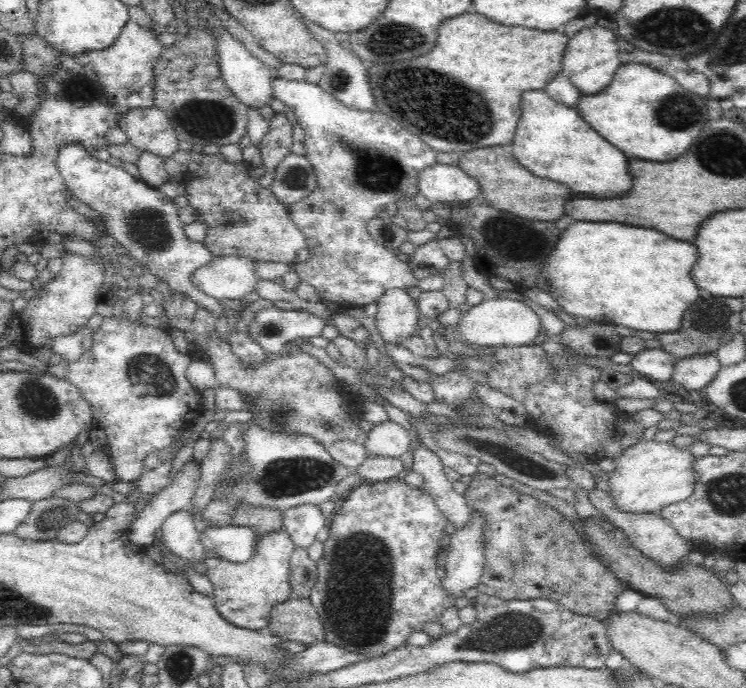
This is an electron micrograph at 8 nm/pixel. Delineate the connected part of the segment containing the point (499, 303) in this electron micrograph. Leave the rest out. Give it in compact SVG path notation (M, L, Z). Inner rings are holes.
M496 297L484 299L468 313L464 313L456 328L451 331L451 337L463 340L466 344L475 344L475 346L520 347L540 341L541 328L538 313L532 311L524 301Z

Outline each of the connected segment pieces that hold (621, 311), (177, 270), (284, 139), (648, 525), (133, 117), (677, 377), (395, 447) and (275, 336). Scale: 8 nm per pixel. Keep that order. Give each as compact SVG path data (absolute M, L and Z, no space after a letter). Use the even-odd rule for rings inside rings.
M574 222L574 224L570 224L570 226L562 232L562 236L560 236L558 242L556 242L556 248L554 248L552 254L546 258L546 262L540 264L540 272L544 274L546 291L556 300L562 311L574 317L581 317L586 321L611 322L617 326L625 326L626 329L664 333L674 332L674 330L680 328L686 308L689 308L695 300L698 300L698 296L700 296L698 293L699 286L696 286L696 283L690 276L690 270L692 270L696 258L698 258L698 249L694 248L690 242L674 240L674 238L670 238L670 236L664 236L662 232L652 230L652 228L644 230L644 228L638 228L638 226L616 224L616 222Z
M76 143L60 147L57 163L71 194L103 216L105 227L98 226L101 234L119 242L133 260L145 264L159 280L168 282L172 291L187 294L198 306L214 313L216 318L225 312L218 299L208 296L192 282L192 273L210 262L213 256L203 242L192 242L184 235L183 223L172 199L151 187L149 181L136 180L122 167L116 168L108 161L90 156L84 147Z
M274 113L269 121L269 130L259 144L263 165L269 172L276 169L284 156L292 152L292 126L284 113Z
M588 489L588 498L600 515L606 516L614 527L618 527L626 533L628 541L636 547L640 553L656 560L664 568L672 568L676 564L683 562L691 550L690 545L672 527L668 519L660 516L659 513L632 513L620 511L613 502L613 498L602 489Z
M136 108L117 122L128 135L129 143L138 150L156 156L173 156L179 138L168 116L160 108Z
M716 351L694 354L678 360L671 379L686 390L702 390L721 368Z
M394 421L374 425L363 442L366 456L400 457L409 450L410 436Z
M279 307L266 308L260 310L254 318L254 324L250 326L248 333L263 349L270 355L278 355L288 342L294 341L296 338L312 338L320 336L328 322L318 318L310 312L304 312L303 308L285 310Z

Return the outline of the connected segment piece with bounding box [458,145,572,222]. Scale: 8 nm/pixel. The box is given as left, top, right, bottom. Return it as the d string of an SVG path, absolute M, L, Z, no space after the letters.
M509 145L472 148L460 153L459 168L480 185L481 197L498 210L512 212L530 220L558 220L564 214L564 202L572 191L564 184L544 179L518 163Z

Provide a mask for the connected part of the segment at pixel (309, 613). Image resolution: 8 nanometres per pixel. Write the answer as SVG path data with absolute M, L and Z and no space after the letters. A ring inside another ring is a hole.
M289 599L275 604L266 627L282 640L294 640L303 645L325 640L320 615L309 599Z

